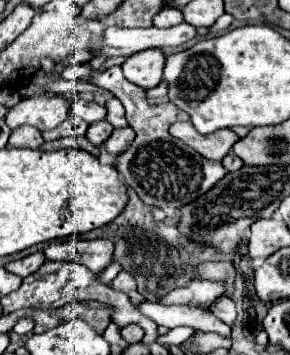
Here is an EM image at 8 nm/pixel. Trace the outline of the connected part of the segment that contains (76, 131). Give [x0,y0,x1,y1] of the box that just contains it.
[43,113,87,141]

